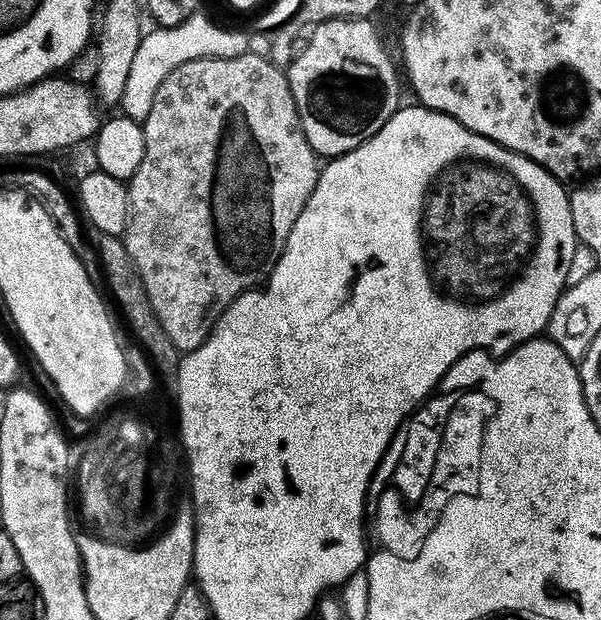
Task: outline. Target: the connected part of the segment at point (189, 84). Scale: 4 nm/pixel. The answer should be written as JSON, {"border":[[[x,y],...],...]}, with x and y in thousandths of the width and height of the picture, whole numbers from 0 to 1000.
{"border":[[[418,84],[393,92],[336,92],[301,102],[301,108],[290,111],[271,129],[268,140],[261,140],[255,153],[255,173],[248,173],[248,185],[235,200],[241,250],[235,250],[235,269],[228,269],[211,298],[215,340],[208,387],[215,411],[235,444],[235,456],[248,476],[248,489],[275,540],[281,540],[300,571],[309,573],[341,553],[361,515],[391,487],[393,479],[426,465],[458,432],[481,385],[481,373],[488,373],[488,360],[494,360],[501,340],[521,315],[534,260],[521,237],[514,237],[514,224],[507,224],[507,211],[498,203],[494,166],[488,160],[476,116],[466,106],[453,103],[446,94]]]}

